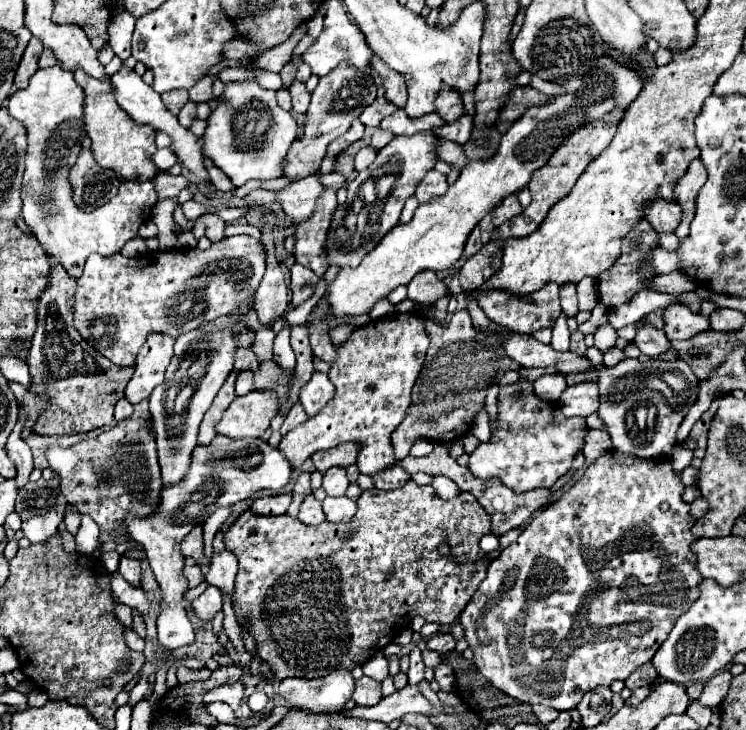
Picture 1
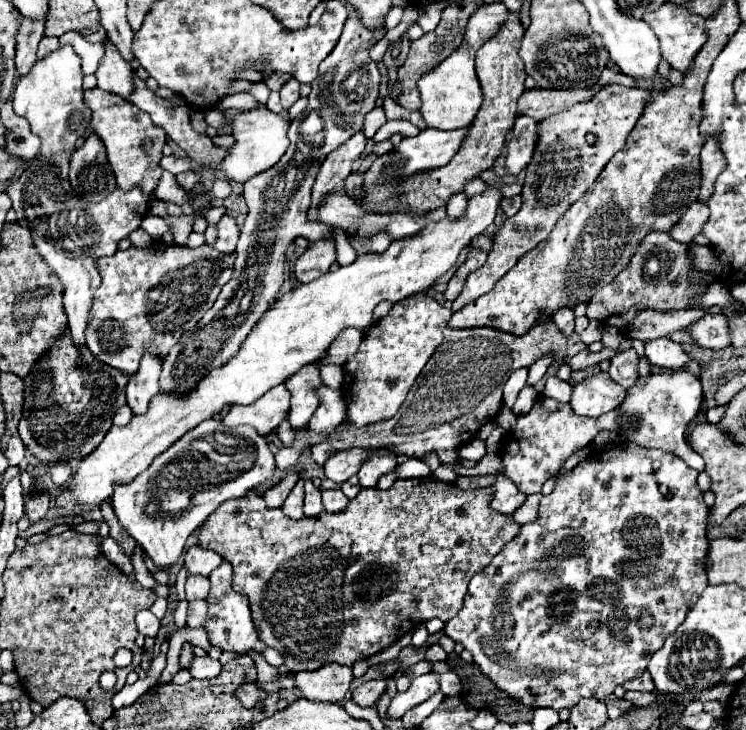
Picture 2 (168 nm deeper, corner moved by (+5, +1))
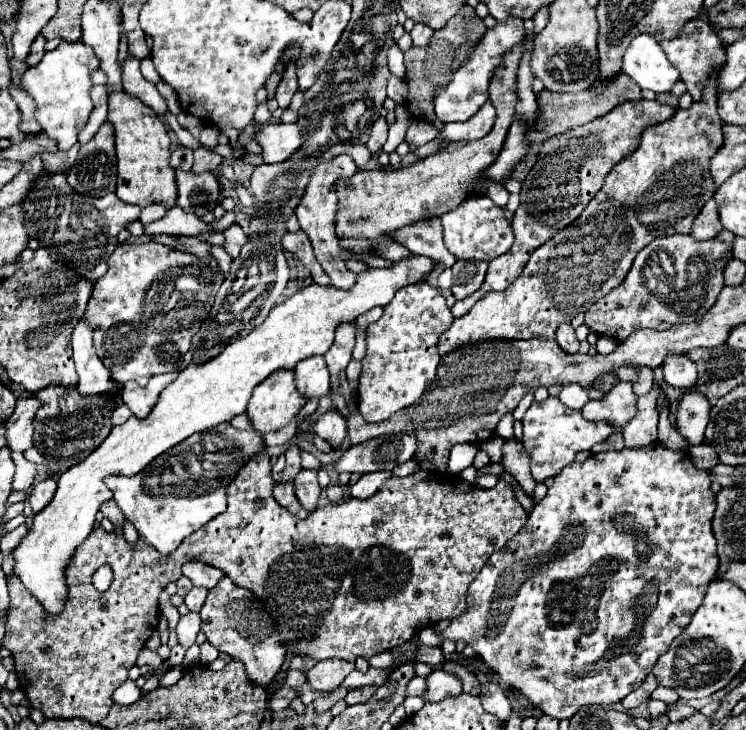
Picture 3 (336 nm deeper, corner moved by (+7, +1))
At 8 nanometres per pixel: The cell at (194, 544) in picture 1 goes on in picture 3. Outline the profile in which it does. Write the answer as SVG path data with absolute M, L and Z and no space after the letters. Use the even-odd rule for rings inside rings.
M193 560L193 562L187 562L187 564L183 566L183 576L191 578L193 586L211 590L211 588L215 588L215 586L219 584L219 580L225 576L225 572L221 572L219 568L201 564L199 560Z

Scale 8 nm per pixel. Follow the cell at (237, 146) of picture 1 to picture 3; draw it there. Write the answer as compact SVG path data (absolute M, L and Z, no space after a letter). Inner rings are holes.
M267 124L257 132L257 142L263 148L265 162L277 164L299 150L305 144L305 136L299 124Z

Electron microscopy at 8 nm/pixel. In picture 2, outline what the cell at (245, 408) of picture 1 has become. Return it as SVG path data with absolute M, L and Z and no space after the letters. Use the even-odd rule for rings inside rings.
M279 384L271 388L271 392L265 392L253 404L247 404L247 406L233 404L221 422L227 428L237 428L241 424L247 424L247 426L253 426L263 436L271 434L289 412L289 398L291 396L285 384Z

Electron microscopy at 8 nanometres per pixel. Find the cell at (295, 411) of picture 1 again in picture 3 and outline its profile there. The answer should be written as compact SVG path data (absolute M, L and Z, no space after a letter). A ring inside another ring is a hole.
M309 356L309 360L301 360L295 368L297 388L311 398L323 398L329 392L329 368L323 356Z

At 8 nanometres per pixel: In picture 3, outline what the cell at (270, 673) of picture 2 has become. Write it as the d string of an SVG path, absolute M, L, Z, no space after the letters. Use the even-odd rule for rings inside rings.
M289 670L289 676L283 680L283 686L291 686L291 688L295 688L295 686L301 686L301 684L305 684L305 682L307 682L305 672Z

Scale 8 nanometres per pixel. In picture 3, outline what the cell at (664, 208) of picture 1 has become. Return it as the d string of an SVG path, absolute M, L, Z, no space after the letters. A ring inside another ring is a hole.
M711 198L705 202L703 210L697 216L697 222L693 222L693 232L691 236L697 236L699 240L709 240L715 238L723 230L719 214L717 214L717 202Z

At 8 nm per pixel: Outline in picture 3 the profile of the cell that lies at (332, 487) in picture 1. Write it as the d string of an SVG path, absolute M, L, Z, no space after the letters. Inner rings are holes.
M385 434L371 438L363 444L351 446L343 452L341 460L335 464L337 472L391 472L395 464L409 462L415 456L417 438L413 434Z

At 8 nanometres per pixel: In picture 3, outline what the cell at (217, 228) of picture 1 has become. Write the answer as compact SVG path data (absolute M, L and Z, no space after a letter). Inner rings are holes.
M239 224L229 226L223 234L225 234L225 252L227 252L229 256L237 258L237 256L239 256L239 252L241 252L241 246L249 240L249 238L247 238L247 234L241 230L241 226L239 226Z

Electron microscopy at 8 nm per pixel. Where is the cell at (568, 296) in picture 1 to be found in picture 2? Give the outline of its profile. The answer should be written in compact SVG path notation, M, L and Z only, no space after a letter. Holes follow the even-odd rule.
M559 308L553 316L551 316L551 320L559 326L559 330L565 334L565 336L571 336L573 334L573 320L575 320L575 316L573 316L573 308Z

